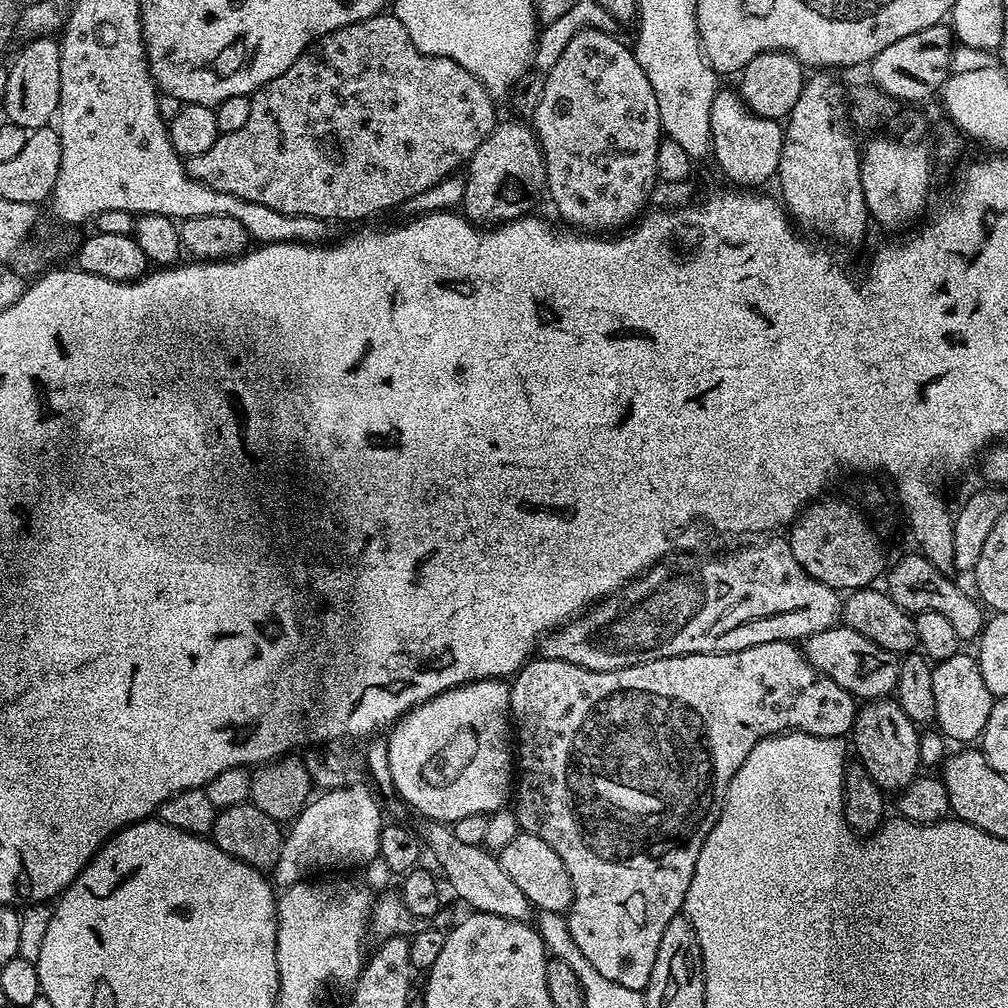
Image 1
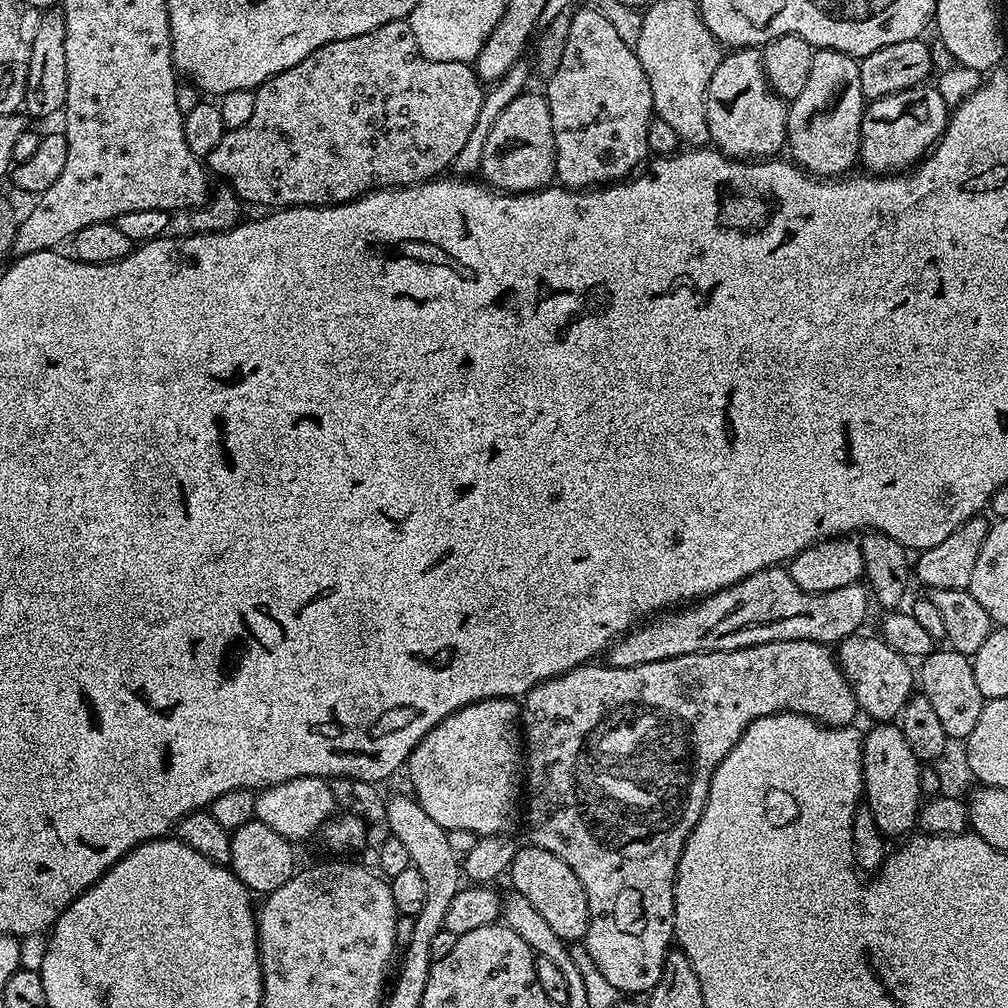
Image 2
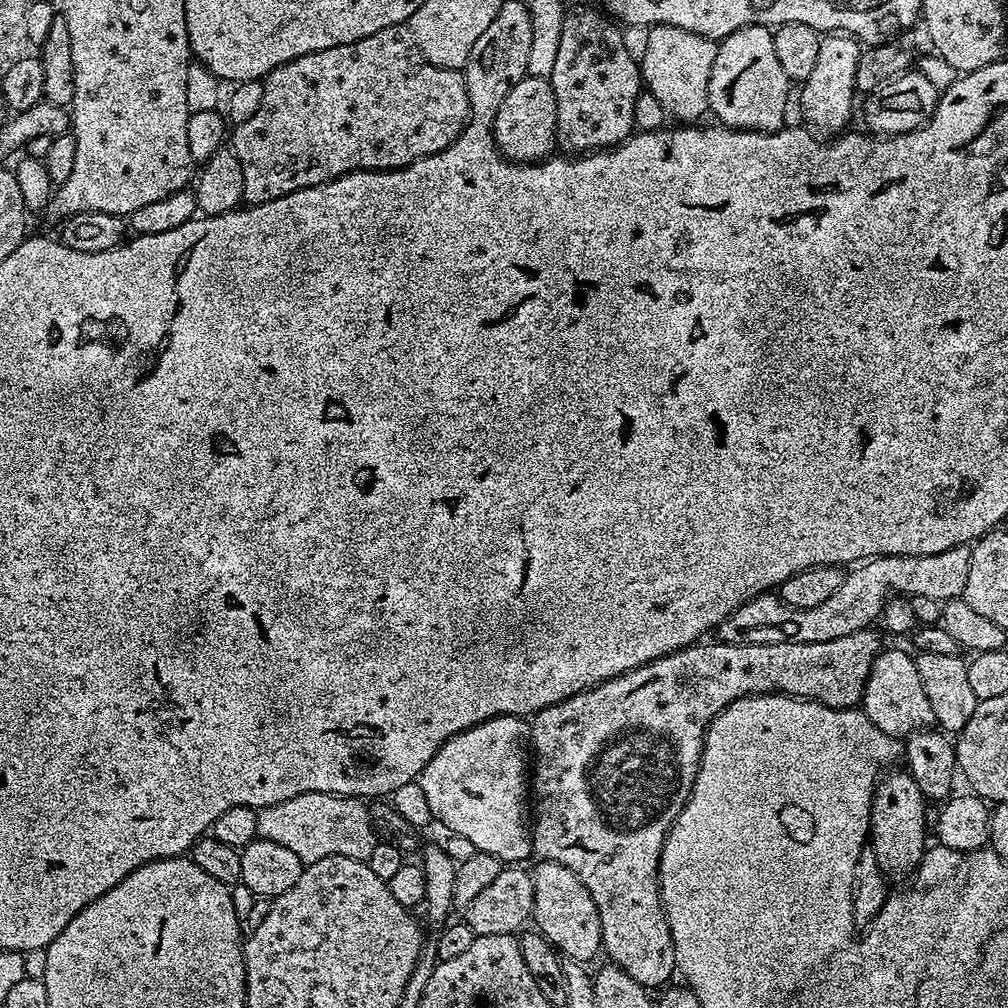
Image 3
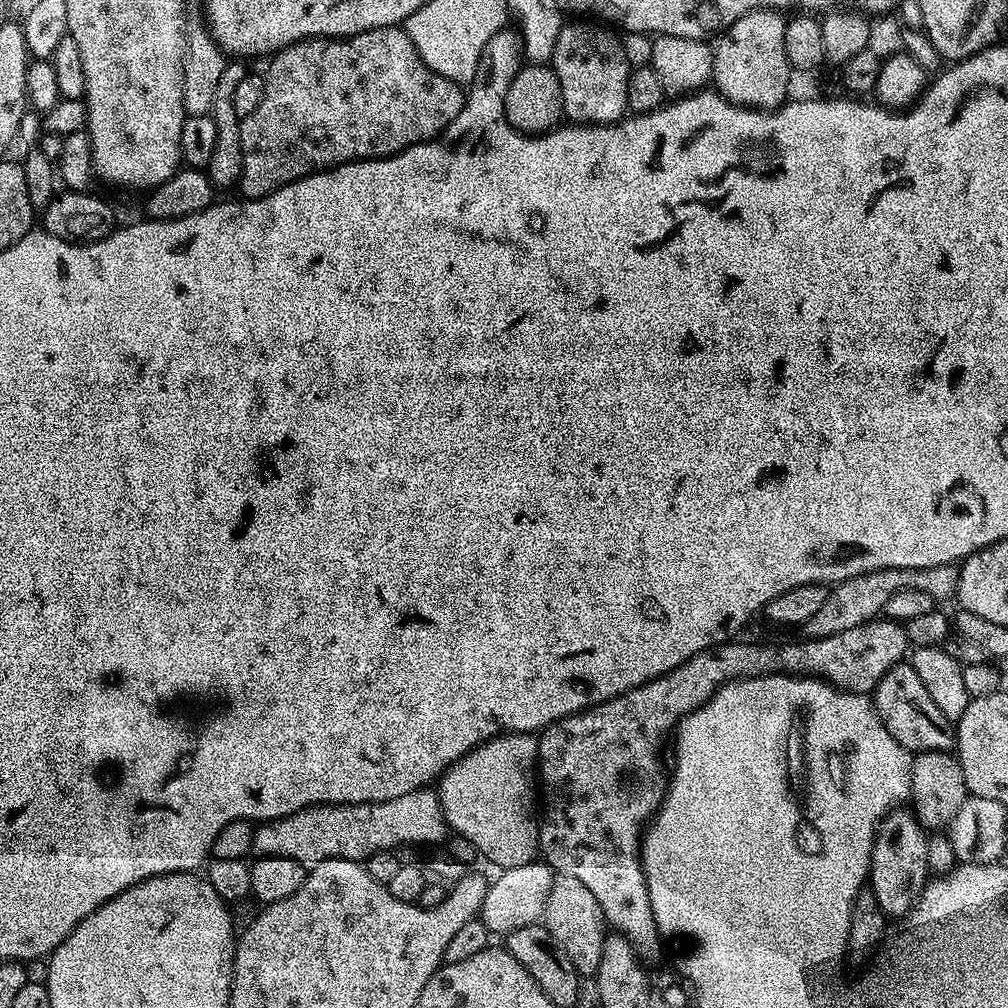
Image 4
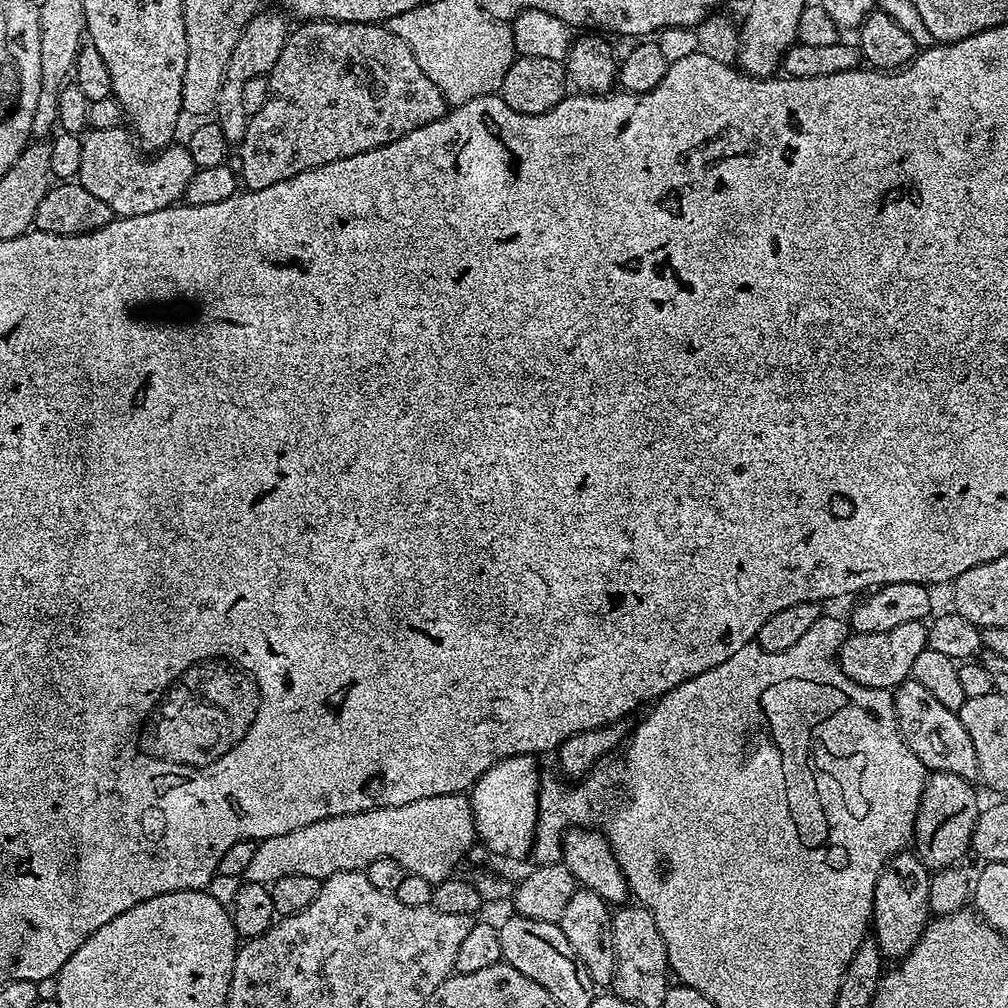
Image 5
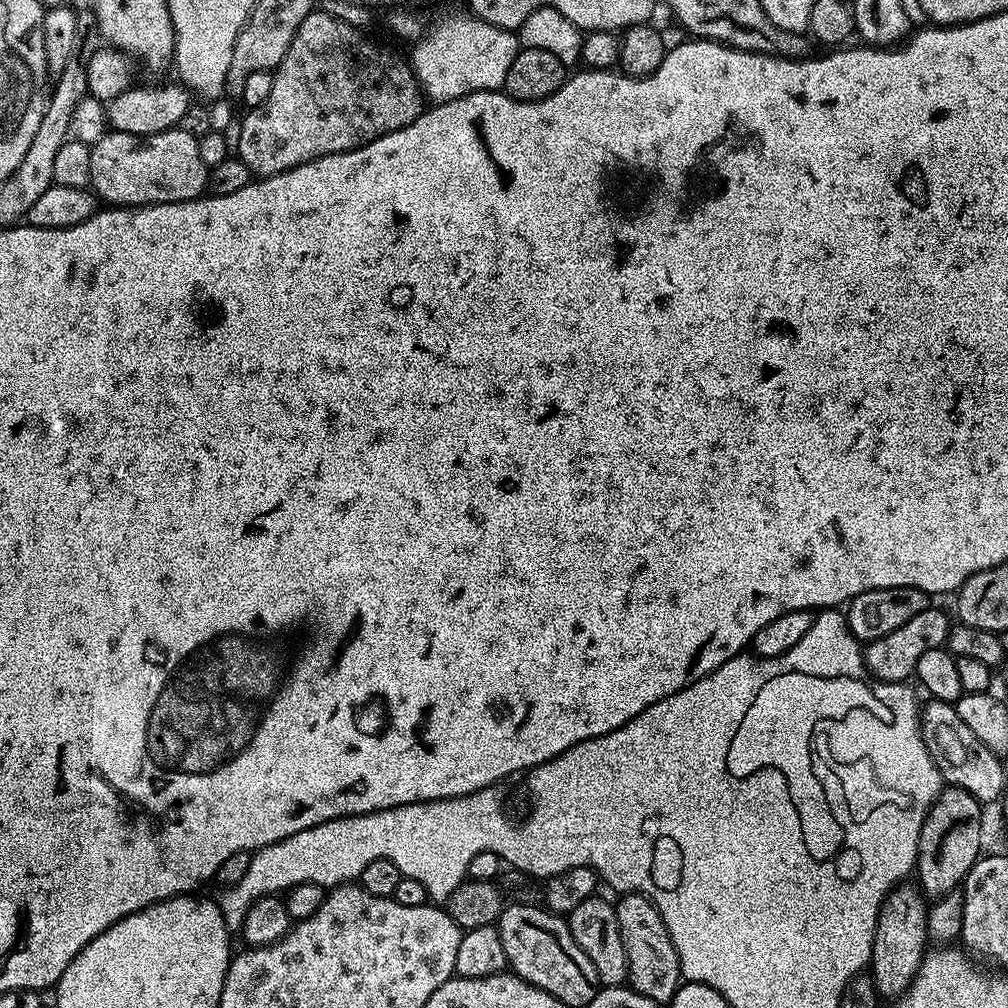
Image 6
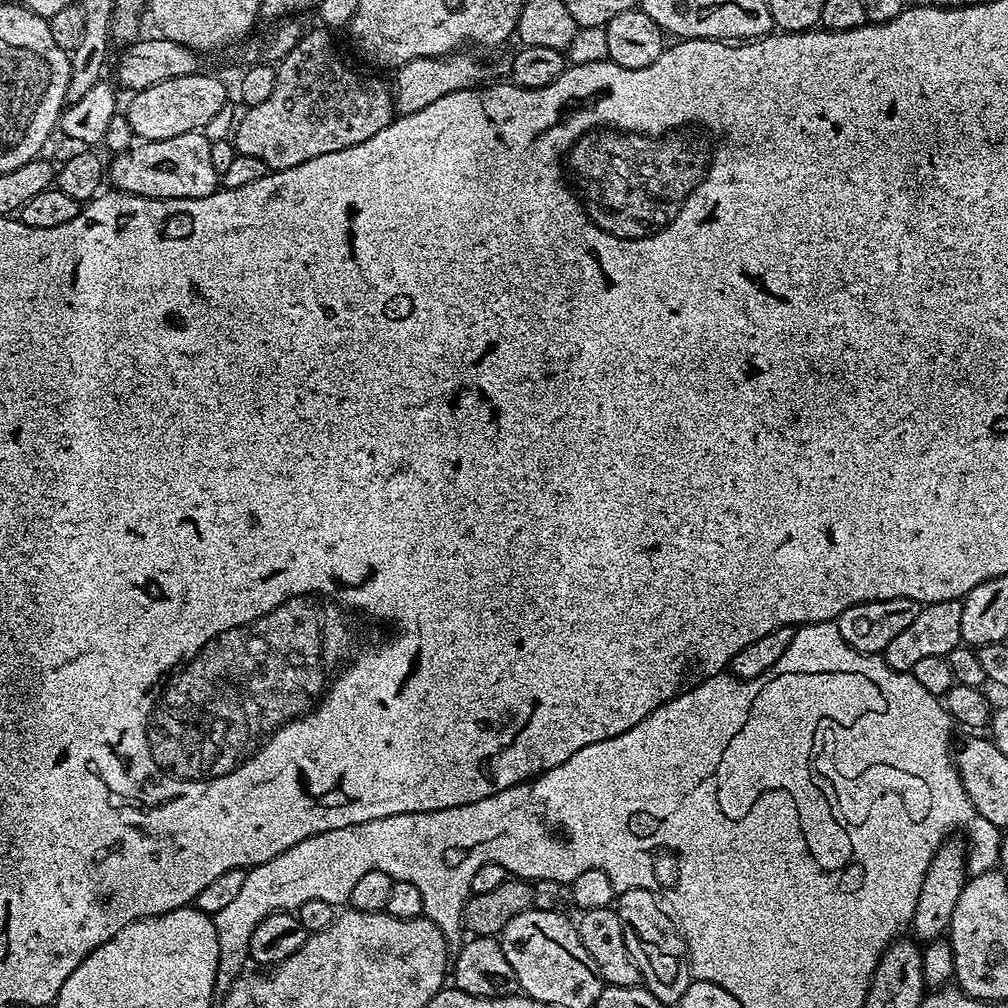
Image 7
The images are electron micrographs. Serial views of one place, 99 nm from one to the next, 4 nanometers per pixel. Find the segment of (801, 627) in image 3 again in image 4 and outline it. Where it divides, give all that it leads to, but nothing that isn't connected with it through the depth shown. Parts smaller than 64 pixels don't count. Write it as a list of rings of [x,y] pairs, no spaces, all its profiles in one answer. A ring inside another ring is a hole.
[[[947,564],[929,568],[891,568],[881,572],[867,572],[864,576],[843,580],[841,584],[835,585],[829,591],[822,610],[818,610],[814,618],[810,618],[802,625],[802,632],[805,632],[803,635],[808,638],[819,638],[842,634],[842,630],[854,630],[854,626],[862,626],[869,620],[877,619],[883,613],[886,602],[890,602],[894,594],[907,588],[922,590],[922,594],[930,594],[933,602],[948,599],[951,601],[956,595],[959,577],[959,567],[955,564]]]

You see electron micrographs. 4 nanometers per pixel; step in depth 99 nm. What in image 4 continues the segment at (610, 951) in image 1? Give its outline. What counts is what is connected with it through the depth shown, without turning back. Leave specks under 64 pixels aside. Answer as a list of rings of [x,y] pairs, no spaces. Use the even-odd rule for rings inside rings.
[[[887,618],[869,620],[862,626],[854,626],[854,630],[842,630],[842,634],[833,636],[821,636],[819,638],[808,638],[805,644],[788,644],[780,652],[780,664],[785,673],[807,674],[812,678],[828,681],[843,692],[858,692],[861,694],[875,693],[876,683],[894,667],[901,663],[909,651],[908,633],[903,623]],[[729,642],[720,645],[715,650],[700,652],[694,658],[690,658],[682,666],[678,666],[673,672],[668,672],[665,676],[660,676],[656,680],[642,685],[640,688],[631,688],[628,692],[616,696],[612,700],[605,700],[589,707],[586,712],[576,712],[573,716],[562,718],[558,723],[551,724],[543,729],[538,736],[538,780],[544,783],[544,816],[540,820],[540,850],[539,855],[543,863],[549,864],[559,875],[578,878],[594,898],[598,898],[598,906],[602,906],[604,918],[609,929],[615,930],[632,945],[641,961],[656,960],[660,956],[662,941],[660,931],[654,922],[654,914],[650,906],[650,894],[644,878],[644,867],[640,865],[640,842],[642,839],[642,826],[647,825],[660,809],[660,804],[664,801],[666,791],[666,768],[660,765],[660,743],[664,740],[664,735],[671,733],[677,723],[689,716],[695,708],[701,708],[711,696],[723,684],[728,684],[732,680],[743,680],[749,676],[766,676],[773,671],[776,664],[776,652],[772,648],[759,648],[756,644],[736,644],[740,642]]]

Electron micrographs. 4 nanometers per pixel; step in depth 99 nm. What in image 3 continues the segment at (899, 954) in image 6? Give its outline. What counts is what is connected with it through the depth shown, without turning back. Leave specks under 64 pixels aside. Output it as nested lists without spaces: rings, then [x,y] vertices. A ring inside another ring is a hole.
[[[906,770],[881,775],[872,792],[870,846],[878,858],[878,870],[889,882],[911,881],[926,851],[924,844],[924,807],[926,801],[918,782]]]

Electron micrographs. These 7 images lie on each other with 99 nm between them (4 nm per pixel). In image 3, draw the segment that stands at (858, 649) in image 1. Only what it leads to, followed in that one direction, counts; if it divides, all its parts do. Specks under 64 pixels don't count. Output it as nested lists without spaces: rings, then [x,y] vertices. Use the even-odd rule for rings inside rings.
[[[885,647],[868,675],[864,687],[862,711],[882,730],[882,734],[893,738],[907,738],[921,728],[930,728],[936,724],[934,710],[926,699],[926,690],[922,690],[922,678],[918,678],[918,666],[913,653],[903,652],[900,648]]]

